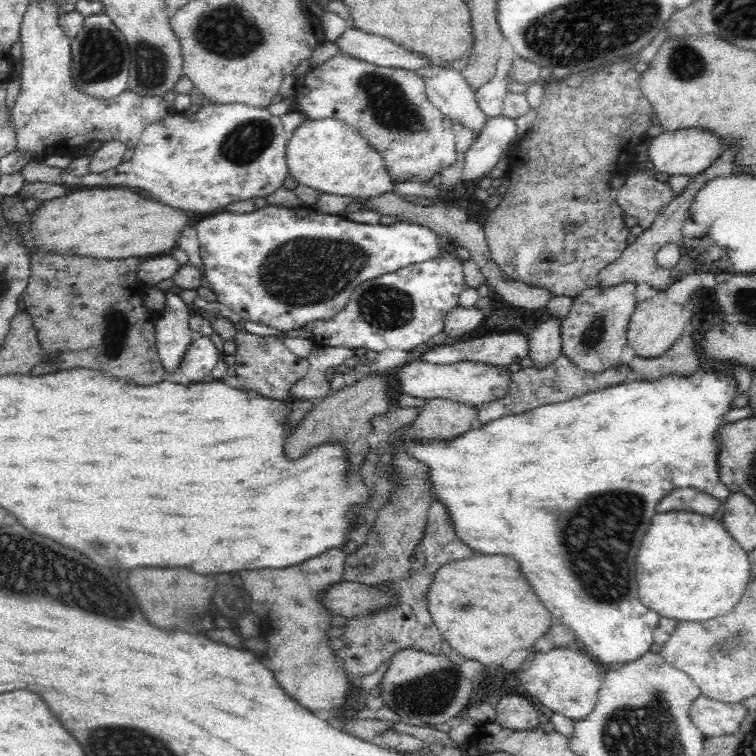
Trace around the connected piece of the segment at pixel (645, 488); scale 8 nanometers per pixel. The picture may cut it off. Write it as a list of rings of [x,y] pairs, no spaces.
[[[706,370],[702,386],[692,386],[686,380],[678,378],[660,379],[629,379],[624,383],[616,383],[600,391],[590,391],[586,394],[556,404],[539,406],[538,408],[523,412],[522,414],[506,415],[505,417],[487,422],[481,428],[474,428],[446,441],[410,442],[406,449],[420,459],[430,470],[430,486],[433,494],[442,498],[448,509],[451,524],[454,526],[456,535],[466,546],[474,546],[474,553],[502,554],[514,558],[518,566],[522,566],[520,574],[526,574],[530,578],[530,586],[538,590],[538,598],[542,598],[542,604],[550,610],[552,618],[558,618],[562,624],[573,631],[580,641],[586,644],[592,656],[596,656],[604,664],[628,664],[644,656],[653,644],[653,630],[657,628],[660,616],[654,610],[647,609],[638,596],[638,578],[636,578],[636,556],[638,546],[650,526],[650,518],[654,514],[654,504],[674,489],[692,488],[701,490],[706,494],[713,495],[721,506],[732,493],[729,487],[720,481],[718,473],[718,424],[720,416],[730,408],[730,398],[726,394],[728,388],[734,386],[734,380],[722,376],[721,370]]]

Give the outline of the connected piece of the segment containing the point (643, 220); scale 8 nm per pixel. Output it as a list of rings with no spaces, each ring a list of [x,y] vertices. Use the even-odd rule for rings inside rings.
[[[641,170],[629,172],[616,192],[618,207],[626,215],[636,218],[637,225],[644,231],[652,226],[660,211],[675,198],[668,184],[660,183],[653,174]]]

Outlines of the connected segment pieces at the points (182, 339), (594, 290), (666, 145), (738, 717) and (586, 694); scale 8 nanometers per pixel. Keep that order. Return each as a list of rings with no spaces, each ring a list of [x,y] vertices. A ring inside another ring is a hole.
[[[164,286],[165,292],[165,305],[159,313],[159,317],[156,320],[154,335],[157,344],[157,354],[162,361],[163,368],[166,372],[172,372],[174,368],[179,366],[181,358],[186,354],[186,348],[190,346],[196,336],[190,329],[190,310],[180,295],[172,293]]]
[[[627,281],[610,287],[597,284],[580,291],[573,298],[570,314],[562,321],[560,355],[566,355],[572,363],[592,373],[620,363],[622,351],[627,346],[629,318],[636,306],[632,299],[635,287],[636,282]]]
[[[688,128],[687,130],[671,131],[650,139],[647,147],[648,168],[651,173],[684,176],[693,179],[705,171],[724,152],[723,140],[714,136],[713,132],[703,128]]]
[[[698,696],[688,708],[689,719],[704,737],[736,733],[748,709],[739,703],[723,703]]]
[[[573,646],[552,648],[546,654],[540,652],[532,658],[530,666],[523,666],[516,674],[528,696],[538,700],[548,710],[574,721],[580,721],[592,712],[605,677],[605,673],[600,671],[598,664],[589,655]]]

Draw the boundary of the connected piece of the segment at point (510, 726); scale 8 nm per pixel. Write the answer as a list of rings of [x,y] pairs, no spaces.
[[[502,695],[493,709],[502,728],[518,732],[539,729],[539,715],[524,697]]]

